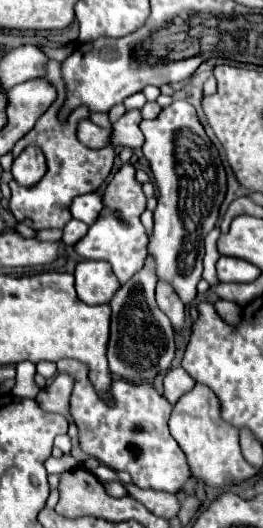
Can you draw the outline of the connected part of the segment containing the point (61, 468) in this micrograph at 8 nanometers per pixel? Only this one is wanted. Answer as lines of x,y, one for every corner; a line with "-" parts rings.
66,454
66,456
62,456
62,458
54,458
54,456
50,456
50,458
44,462
44,468
46,468
48,474
68,472
68,470
72,470
74,466
76,466
76,460
74,460
70,454

